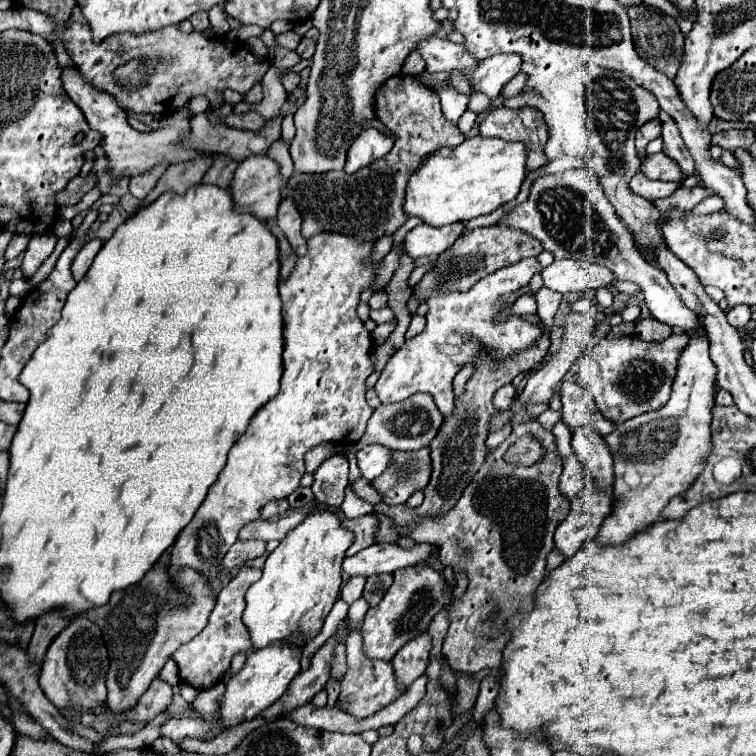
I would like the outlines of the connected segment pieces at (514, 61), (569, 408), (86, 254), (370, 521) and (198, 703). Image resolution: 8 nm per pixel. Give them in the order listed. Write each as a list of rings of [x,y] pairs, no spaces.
[[[494,54],[480,62],[472,88],[476,92],[484,92],[490,98],[498,98],[502,88],[520,72],[522,56],[520,54]]]
[[[562,382],[560,398],[562,398],[562,422],[568,428],[590,426],[602,436],[608,434],[608,430],[614,430],[614,422],[608,422],[600,414],[596,402],[580,382]]]
[[[98,238],[88,240],[88,242],[82,246],[82,250],[76,254],[76,258],[74,258],[74,262],[72,262],[72,274],[74,274],[76,280],[80,280],[80,278],[88,272],[90,264],[92,264],[92,260],[94,260],[94,254],[98,254],[100,248],[102,248],[102,242],[100,242]]]
[[[366,514],[366,516],[360,516],[360,518],[354,518],[352,520],[352,528],[360,534],[356,536],[354,544],[346,550],[346,556],[354,556],[356,552],[360,552],[362,548],[366,546],[372,546],[376,542],[376,530],[378,530],[378,518],[372,516],[372,514]]]
[[[224,680],[218,682],[216,686],[212,686],[210,690],[204,690],[198,694],[198,698],[190,704],[198,714],[204,714],[204,716],[216,716],[218,712],[218,698],[224,694],[226,690],[226,684]]]

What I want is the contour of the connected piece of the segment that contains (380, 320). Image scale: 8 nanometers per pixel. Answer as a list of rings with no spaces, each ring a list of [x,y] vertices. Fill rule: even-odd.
[[[384,308],[384,310],[372,310],[370,312],[370,318],[376,322],[376,324],[388,324],[388,322],[394,322],[396,316],[390,308]]]

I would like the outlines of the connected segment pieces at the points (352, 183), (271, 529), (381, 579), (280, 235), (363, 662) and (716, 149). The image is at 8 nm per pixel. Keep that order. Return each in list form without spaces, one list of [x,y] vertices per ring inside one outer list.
[[[398,74],[390,78],[380,94],[376,94],[376,116],[386,122],[396,134],[394,148],[384,158],[386,162],[374,162],[356,174],[326,172],[326,174],[298,174],[294,172],[288,180],[292,200],[296,202],[304,222],[302,234],[310,238],[318,232],[332,230],[352,234],[360,240],[378,240],[388,234],[388,212],[390,212],[390,234],[394,234],[406,220],[404,212],[404,190],[408,178],[416,172],[422,160],[442,146],[458,146],[464,142],[462,132],[456,124],[448,122],[440,108],[438,94],[424,86],[416,76]]]
[[[290,512],[288,516],[280,518],[278,522],[264,522],[264,520],[254,520],[248,526],[244,526],[238,534],[238,540],[282,540],[292,526],[304,520],[304,512]]]
[[[378,574],[378,576],[370,576],[366,580],[366,588],[362,598],[374,608],[380,604],[380,600],[384,598],[384,592],[392,586],[392,574]]]
[[[272,220],[272,222],[268,222],[268,226],[270,226],[270,230],[274,232],[274,236],[278,238],[278,246],[280,246],[280,280],[286,280],[292,272],[292,268],[294,268],[294,264],[296,264],[296,254],[294,254],[294,250],[288,246],[288,240],[284,238],[284,232],[276,226],[276,222]]]
[[[352,628],[346,636],[346,660],[348,660],[348,672],[342,680],[340,700],[344,702],[344,710],[354,714],[356,718],[366,718],[366,716],[376,714],[380,708],[388,706],[390,702],[394,702],[396,698],[400,698],[404,694],[404,688],[400,688],[396,682],[392,662],[364,658],[362,636],[360,636],[360,630],[356,630],[356,628]]]
[[[716,144],[716,146],[712,146],[712,148],[710,148],[710,152],[712,152],[712,158],[714,158],[714,160],[718,160],[718,162],[722,162],[722,164],[726,164],[726,166],[734,168],[736,172],[740,172],[740,164],[738,164],[738,160],[734,158],[734,154],[732,154],[732,152],[728,152],[728,150],[720,148],[718,144]]]

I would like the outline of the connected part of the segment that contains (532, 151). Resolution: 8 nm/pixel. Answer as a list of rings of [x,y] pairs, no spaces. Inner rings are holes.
[[[494,108],[480,124],[480,134],[524,142],[528,146],[528,170],[538,170],[548,164],[544,154],[548,128],[542,112],[536,108]]]

